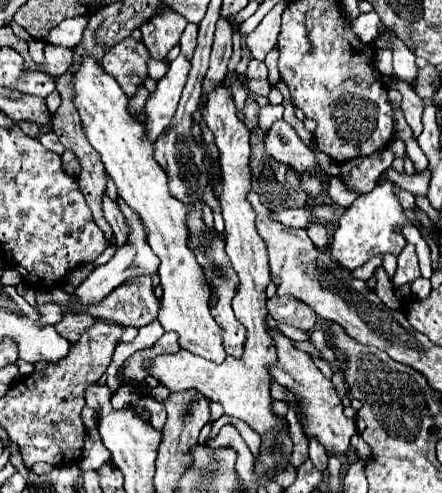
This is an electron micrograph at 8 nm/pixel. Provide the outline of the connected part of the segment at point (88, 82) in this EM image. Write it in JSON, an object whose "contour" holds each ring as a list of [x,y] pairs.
{"contour":[[[84,56],[84,64],[74,76],[74,88],[74,102],[90,144],[102,156],[106,174],[118,186],[118,194],[122,194],[124,202],[140,216],[148,234],[148,244],[160,258],[158,276],[164,288],[164,296],[158,320],[162,328],[166,332],[172,330],[178,334],[178,344],[182,350],[222,364],[226,358],[222,348],[222,328],[210,314],[208,292],[202,284],[202,270],[186,246],[186,204],[170,194],[166,174],[153,156],[154,141],[145,138],[143,123],[137,121],[128,110],[126,94],[114,80],[110,80],[110,76],[106,76],[102,66],[92,56]]]}

